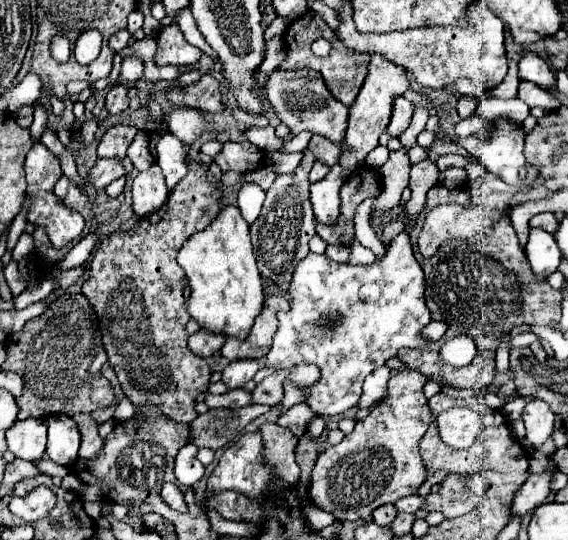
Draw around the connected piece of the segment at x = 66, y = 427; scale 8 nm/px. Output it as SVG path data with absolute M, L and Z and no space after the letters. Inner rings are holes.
M50 416L48 418L48 446L46 456L58 466L70 468L78 460L80 432L70 416Z

